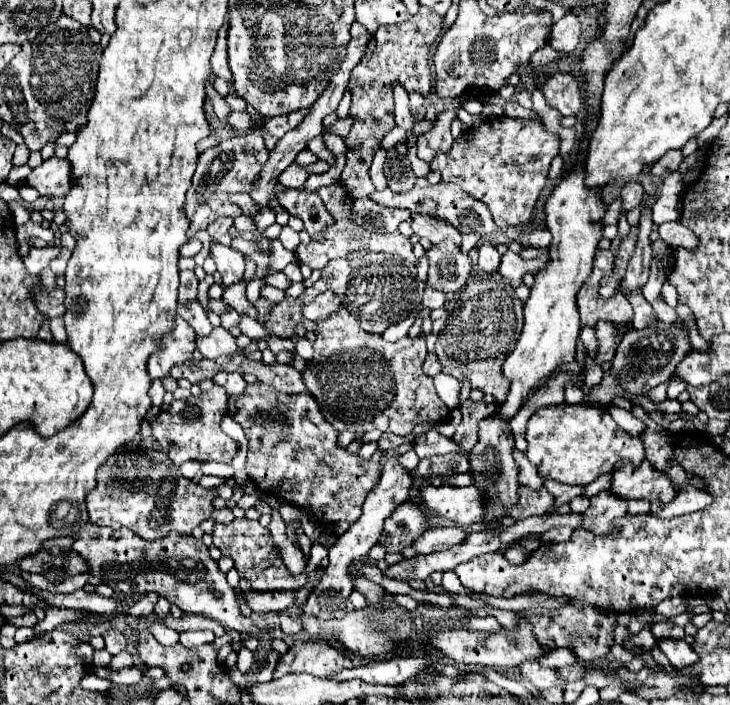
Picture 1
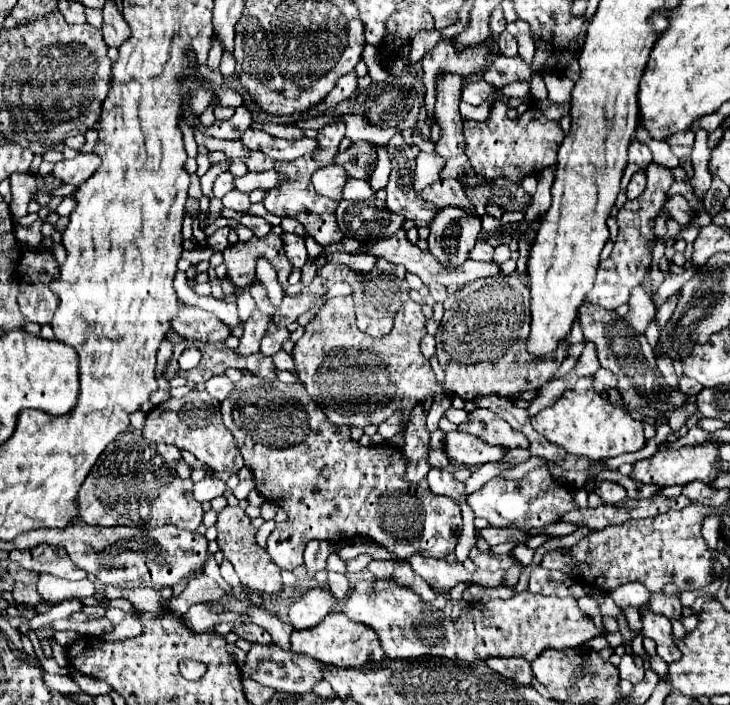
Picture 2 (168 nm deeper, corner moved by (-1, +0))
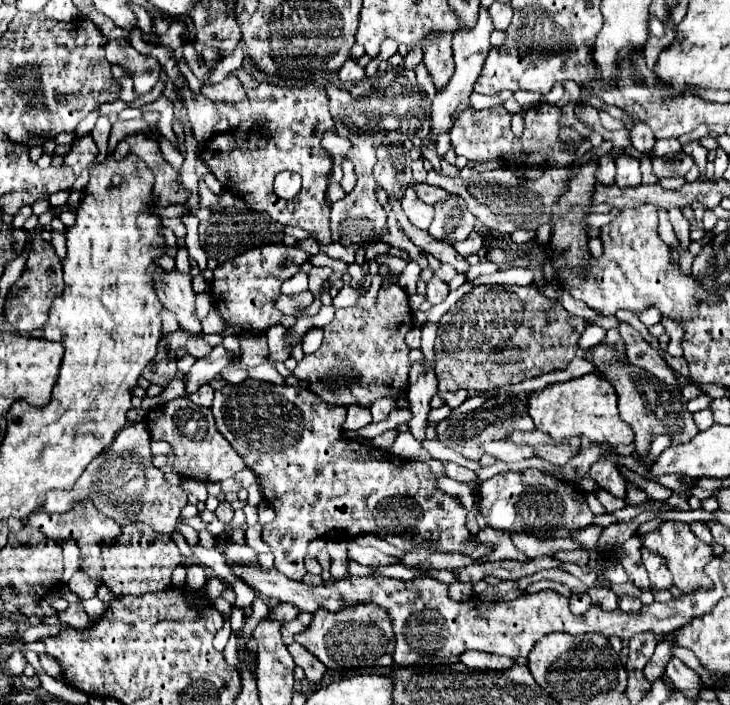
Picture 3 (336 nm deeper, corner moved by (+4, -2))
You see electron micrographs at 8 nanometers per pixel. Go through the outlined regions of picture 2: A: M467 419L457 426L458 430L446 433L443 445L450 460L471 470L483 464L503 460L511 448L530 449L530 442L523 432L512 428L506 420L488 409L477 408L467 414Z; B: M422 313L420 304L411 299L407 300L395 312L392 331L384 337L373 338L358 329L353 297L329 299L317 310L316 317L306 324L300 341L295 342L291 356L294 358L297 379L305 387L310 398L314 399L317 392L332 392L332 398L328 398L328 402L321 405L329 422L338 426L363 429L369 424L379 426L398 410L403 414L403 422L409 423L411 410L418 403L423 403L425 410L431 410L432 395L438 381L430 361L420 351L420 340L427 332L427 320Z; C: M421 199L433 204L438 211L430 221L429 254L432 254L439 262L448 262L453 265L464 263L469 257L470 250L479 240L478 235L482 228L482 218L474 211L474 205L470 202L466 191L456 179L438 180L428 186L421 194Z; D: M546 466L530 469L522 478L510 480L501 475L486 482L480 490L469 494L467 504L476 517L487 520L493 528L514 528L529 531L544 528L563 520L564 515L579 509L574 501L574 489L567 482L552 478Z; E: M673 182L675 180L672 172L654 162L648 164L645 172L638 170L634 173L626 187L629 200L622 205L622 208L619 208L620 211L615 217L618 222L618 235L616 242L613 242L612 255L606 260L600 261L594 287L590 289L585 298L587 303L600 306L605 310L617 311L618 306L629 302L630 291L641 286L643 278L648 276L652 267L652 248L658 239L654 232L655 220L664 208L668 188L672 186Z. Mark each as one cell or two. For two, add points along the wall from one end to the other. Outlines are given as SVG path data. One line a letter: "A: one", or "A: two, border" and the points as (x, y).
A: two, border (457, 430), (472, 433), (490, 444), (502, 444), (508, 449)
B: one
C: two, border (438, 210), (442, 207), (453, 205), (473, 212)
D: one
E: two, border (645, 172), (646, 183), (644, 189), (637, 197), (629, 199)

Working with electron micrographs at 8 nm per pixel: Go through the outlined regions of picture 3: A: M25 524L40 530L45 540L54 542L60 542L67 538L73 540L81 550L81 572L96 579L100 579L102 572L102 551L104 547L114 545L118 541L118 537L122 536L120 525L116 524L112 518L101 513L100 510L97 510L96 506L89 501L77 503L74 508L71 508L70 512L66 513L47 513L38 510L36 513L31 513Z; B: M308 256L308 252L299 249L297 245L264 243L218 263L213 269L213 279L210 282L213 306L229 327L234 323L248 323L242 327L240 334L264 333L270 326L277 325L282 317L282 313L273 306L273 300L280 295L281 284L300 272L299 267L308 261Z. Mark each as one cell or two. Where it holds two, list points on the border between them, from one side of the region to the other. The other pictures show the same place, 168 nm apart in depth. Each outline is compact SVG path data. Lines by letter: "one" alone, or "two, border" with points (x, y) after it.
A: one
B: one

